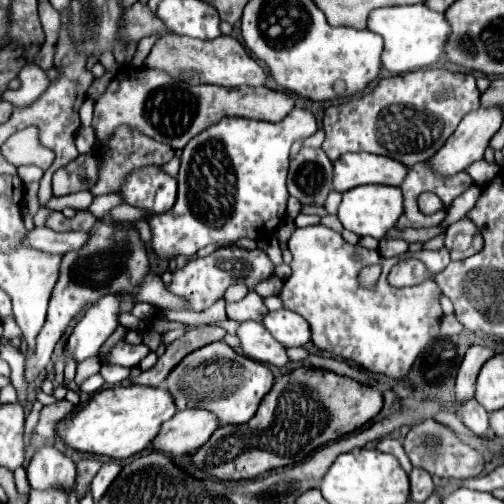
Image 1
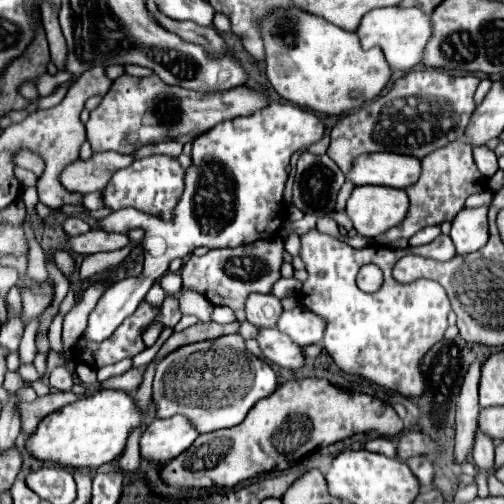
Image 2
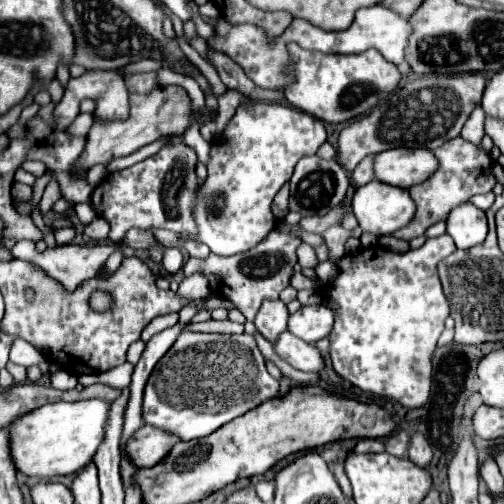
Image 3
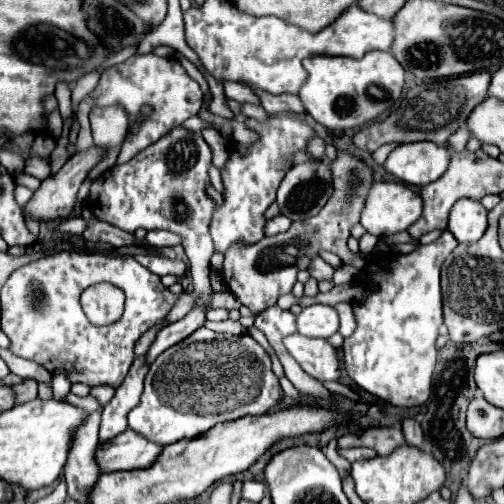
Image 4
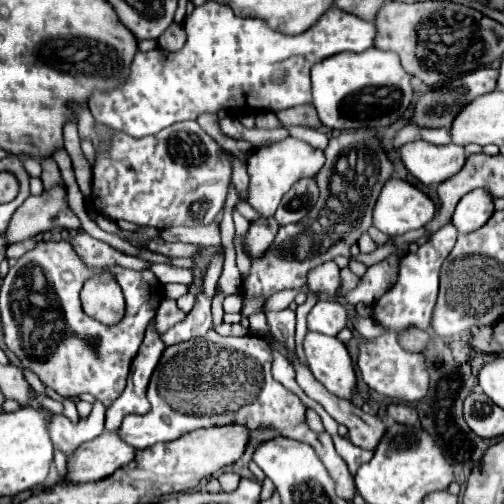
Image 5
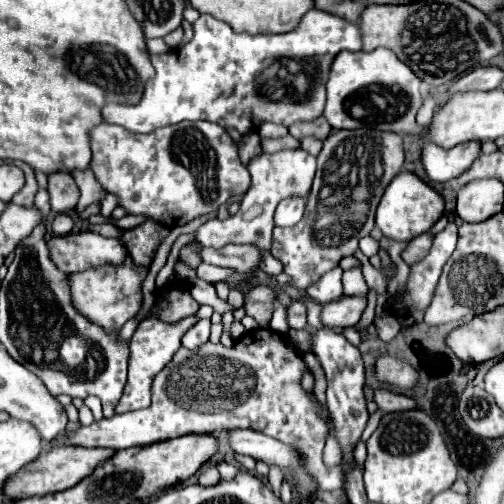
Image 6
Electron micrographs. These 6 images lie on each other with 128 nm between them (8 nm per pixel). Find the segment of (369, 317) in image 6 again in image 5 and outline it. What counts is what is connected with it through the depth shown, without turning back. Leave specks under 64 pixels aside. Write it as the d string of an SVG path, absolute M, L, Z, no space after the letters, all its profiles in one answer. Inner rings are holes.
M392 255L370 266L368 272L362 276L362 282L358 284L358 288L346 294L346 302L374 304L378 298L382 298L398 278L399 262L399 258Z

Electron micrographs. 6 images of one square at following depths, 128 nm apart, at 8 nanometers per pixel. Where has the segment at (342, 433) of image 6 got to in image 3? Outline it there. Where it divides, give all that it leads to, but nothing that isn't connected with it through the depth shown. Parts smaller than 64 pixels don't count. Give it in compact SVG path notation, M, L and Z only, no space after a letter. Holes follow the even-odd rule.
M282 332L278 342L274 344L276 352L282 360L302 372L320 372L324 370L324 358L314 344L306 344L290 332Z

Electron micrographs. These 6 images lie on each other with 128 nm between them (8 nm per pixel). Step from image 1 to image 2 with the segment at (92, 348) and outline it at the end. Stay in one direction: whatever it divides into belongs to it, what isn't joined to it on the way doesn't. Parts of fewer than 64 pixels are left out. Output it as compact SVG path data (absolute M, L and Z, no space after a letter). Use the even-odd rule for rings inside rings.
M270 102L268 106L254 112L252 116L238 116L238 118L220 122L212 130L208 130L204 136L198 136L192 146L192 166L186 170L186 190L176 206L172 220L148 216L134 208L124 208L124 210L112 212L110 216L100 220L100 226L106 232L144 228L146 236L142 240L142 248L144 248L146 262L144 262L144 272L140 276L118 280L104 292L104 296L98 300L96 308L92 310L92 314L88 318L88 328L86 328L84 336L92 342L106 340L120 326L120 322L124 322L124 318L134 314L134 310L146 298L152 284L168 272L168 264L174 258L186 258L198 246L236 248L236 246L252 244L252 242L260 240L262 236L272 236L284 224L284 216L286 216L282 194L284 194L284 186L288 180L290 158L296 150L308 148L310 144L318 142L322 136L324 136L322 120L314 112L302 110L300 106L294 106L290 102Z

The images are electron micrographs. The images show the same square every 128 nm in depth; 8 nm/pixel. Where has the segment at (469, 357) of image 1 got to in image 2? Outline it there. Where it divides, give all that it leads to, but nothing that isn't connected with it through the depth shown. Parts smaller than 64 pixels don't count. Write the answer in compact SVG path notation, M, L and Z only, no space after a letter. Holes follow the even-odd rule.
M474 362L472 368L468 368L456 404L456 438L454 438L456 466L470 460L470 452L474 446L474 436L478 430L478 414L480 414L478 378L480 378L480 362Z

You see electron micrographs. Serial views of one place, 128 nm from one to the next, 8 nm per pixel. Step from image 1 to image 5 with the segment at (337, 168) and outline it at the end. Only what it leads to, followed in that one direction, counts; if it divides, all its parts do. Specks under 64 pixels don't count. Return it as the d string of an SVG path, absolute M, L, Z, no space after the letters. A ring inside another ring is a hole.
M426 140L408 142L400 148L402 162L424 184L438 186L444 180L452 178L466 162L464 146L458 144L430 144Z

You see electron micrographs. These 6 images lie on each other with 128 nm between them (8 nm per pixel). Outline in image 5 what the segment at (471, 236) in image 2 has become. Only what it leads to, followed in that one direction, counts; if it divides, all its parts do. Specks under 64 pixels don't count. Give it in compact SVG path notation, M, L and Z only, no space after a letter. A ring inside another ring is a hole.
M476 188L460 198L452 216L452 224L460 234L468 234L474 232L474 228L482 228L492 214L494 214L492 194L486 188Z

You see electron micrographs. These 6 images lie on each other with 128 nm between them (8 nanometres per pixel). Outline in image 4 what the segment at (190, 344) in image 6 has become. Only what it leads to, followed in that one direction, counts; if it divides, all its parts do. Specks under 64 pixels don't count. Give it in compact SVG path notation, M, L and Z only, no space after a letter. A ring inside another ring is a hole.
M184 126L172 128L158 142L150 144L138 152L126 164L116 164L100 174L90 188L88 208L98 220L118 226L126 232L136 228L146 230L170 230L184 236L184 250L190 260L190 274L194 292L198 294L196 306L178 322L166 326L152 348L148 350L148 362L152 362L160 352L188 338L192 332L204 326L206 306L212 300L210 286L210 256L214 254L214 242L210 238L210 220L214 214L214 200L206 194L206 184L210 182L208 168L212 164L212 150L204 142L200 132L186 130Z

